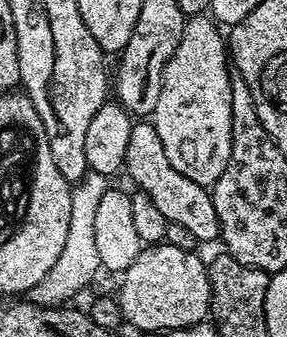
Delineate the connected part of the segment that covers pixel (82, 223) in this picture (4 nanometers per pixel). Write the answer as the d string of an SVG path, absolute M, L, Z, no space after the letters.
M89 171L82 181L72 185L72 198L70 199L70 231L66 235L66 247L62 247L62 255L58 255L58 263L46 275L38 287L34 287L30 294L30 300L34 305L45 307L60 307L75 295L79 289L84 289L96 277L96 272L101 272L102 266L97 250L97 242L94 239L94 217L102 197L110 188L107 176Z

